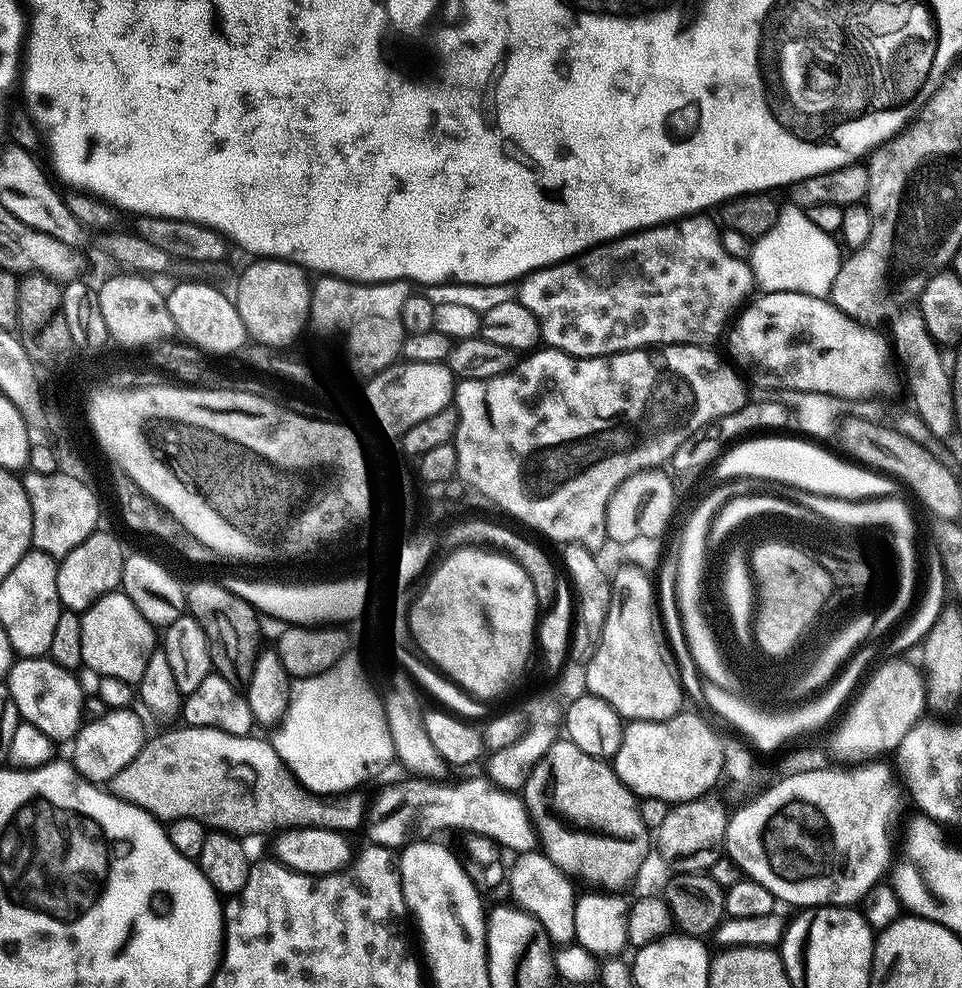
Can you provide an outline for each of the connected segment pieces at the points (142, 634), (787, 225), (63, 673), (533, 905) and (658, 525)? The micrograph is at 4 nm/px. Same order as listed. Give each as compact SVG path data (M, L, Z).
M123 590L107 592L84 612L80 613L82 626L81 665L96 672L97 677L122 678L122 682L139 685L150 659L148 648L158 642L158 632L130 602Z
M781 207L778 222L752 245L750 263L755 287L761 293L797 292L827 297L834 286L834 278L838 278L841 245L833 233L832 237L822 225L815 224L805 209L791 207Z
M26 656L13 659L12 669L8 672L6 683L10 698L16 707L17 717L25 724L36 726L46 738L53 742L59 742L59 740L71 742L76 737L76 731L86 720L86 715L84 716L84 688L76 681L76 675L75 671L58 666L50 658Z
M537 850L517 855L514 868L510 872L510 890L513 901L524 911L538 918L539 924L546 930L552 943L565 945L575 939L574 906L576 905L576 889L567 873L549 859L547 853Z
M649 468L647 472L639 472L626 478L626 482L622 482L618 490L614 490L604 523L609 541L632 544L635 540L652 540L667 530L668 523L672 520L672 511L676 508L676 488L672 485L673 477L665 472L660 468Z

